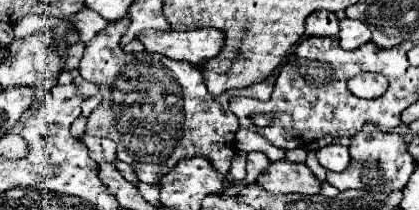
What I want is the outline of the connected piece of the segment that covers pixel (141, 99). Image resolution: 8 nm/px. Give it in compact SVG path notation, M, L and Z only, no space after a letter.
M129 19L111 23L97 33L87 45L79 65L83 79L99 83L103 101L87 117L87 135L113 139L119 147L119 159L129 163L139 181L159 185L161 177L171 171L181 159L201 155L211 161L215 171L229 173L235 155L235 131L239 129L237 117L229 109L229 101L247 95L259 101L271 97L273 81L265 79L253 87L239 91L225 91L213 99L207 95L201 69L185 61L171 61L163 55L151 53L123 53L119 39L127 31Z

